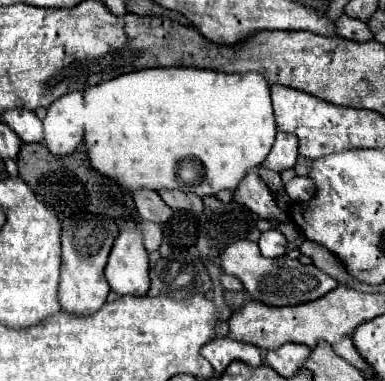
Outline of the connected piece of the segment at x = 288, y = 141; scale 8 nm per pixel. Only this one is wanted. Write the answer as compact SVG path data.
M277 132L275 144L273 144L269 156L265 158L263 166L269 170L275 170L275 172L283 172L287 168L293 168L295 162L297 162L297 136Z

